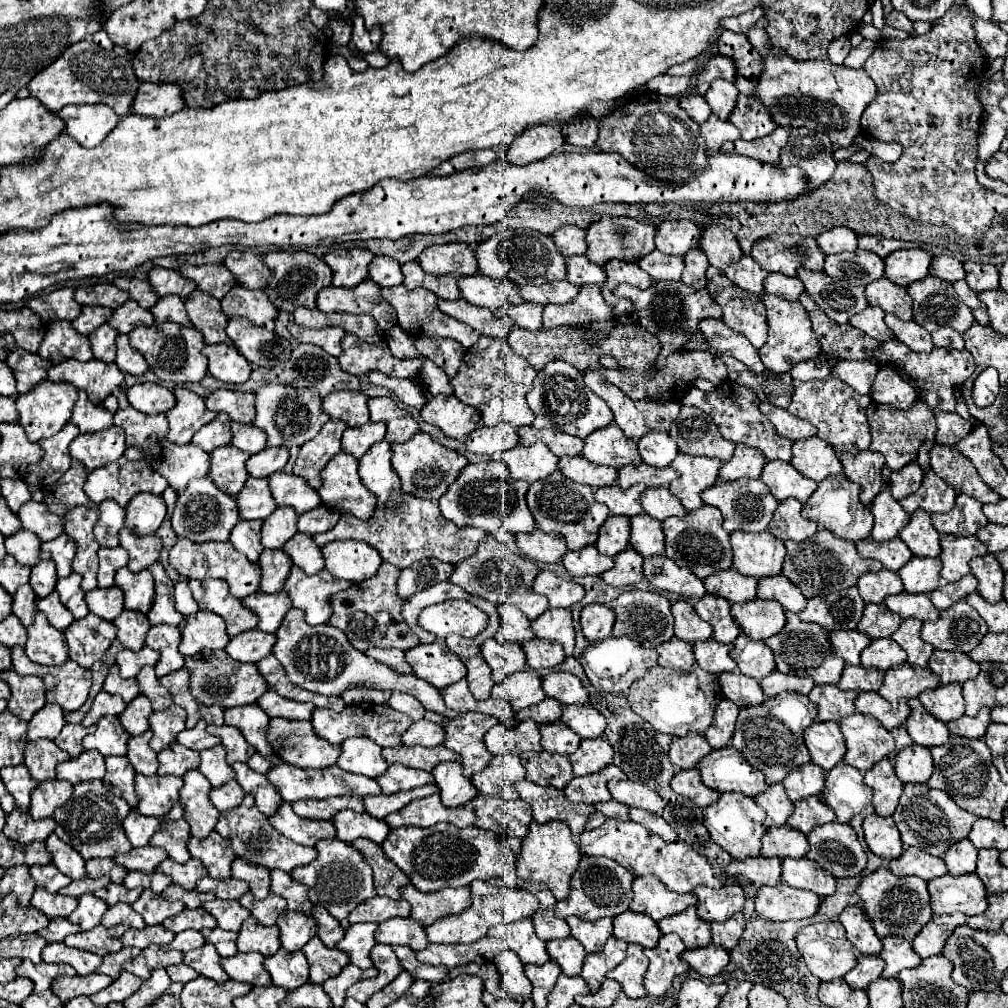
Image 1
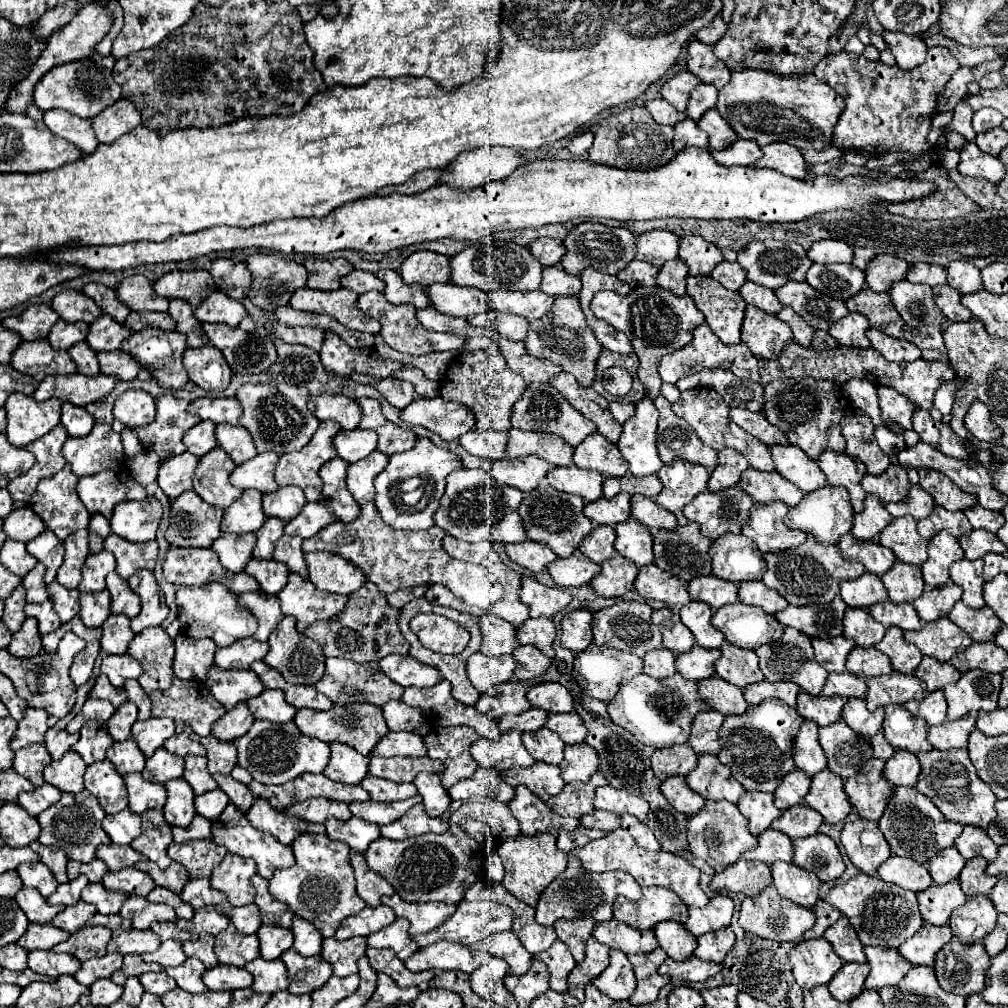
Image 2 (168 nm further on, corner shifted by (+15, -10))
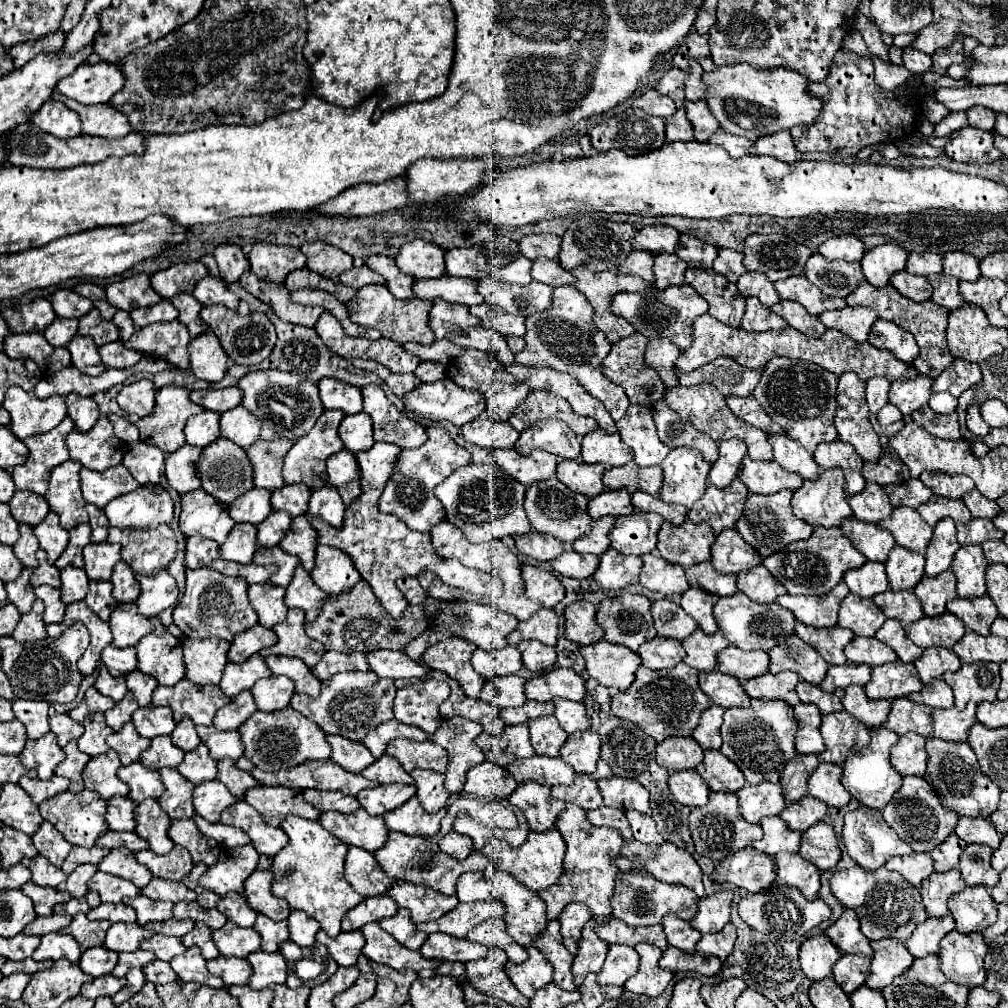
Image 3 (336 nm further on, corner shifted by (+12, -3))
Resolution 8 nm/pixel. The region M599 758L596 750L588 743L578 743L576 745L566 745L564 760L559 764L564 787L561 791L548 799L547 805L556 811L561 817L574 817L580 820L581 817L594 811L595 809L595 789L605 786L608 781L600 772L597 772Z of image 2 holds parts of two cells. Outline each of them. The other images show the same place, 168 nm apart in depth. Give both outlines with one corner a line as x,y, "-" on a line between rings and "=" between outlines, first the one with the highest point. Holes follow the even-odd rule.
588,743
566,745
564,760
559,764
564,784
586,782
597,772
599,758
596,750
=
595,772
586,782
565,784
561,791
548,799
547,805
561,817
581,817
595,809
595,789
608,781
600,772

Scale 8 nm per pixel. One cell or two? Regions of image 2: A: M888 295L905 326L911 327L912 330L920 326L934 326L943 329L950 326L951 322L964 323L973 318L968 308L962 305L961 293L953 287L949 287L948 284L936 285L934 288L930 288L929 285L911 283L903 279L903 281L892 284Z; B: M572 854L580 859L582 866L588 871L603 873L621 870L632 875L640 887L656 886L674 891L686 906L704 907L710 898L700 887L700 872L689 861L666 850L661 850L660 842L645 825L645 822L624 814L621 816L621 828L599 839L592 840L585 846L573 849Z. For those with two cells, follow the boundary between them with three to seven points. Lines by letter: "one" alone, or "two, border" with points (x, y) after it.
A: two, border (932, 288), (931, 291), (935, 304), (950, 322)
B: two, border (621, 828), (638, 845), (646, 850), (660, 850)

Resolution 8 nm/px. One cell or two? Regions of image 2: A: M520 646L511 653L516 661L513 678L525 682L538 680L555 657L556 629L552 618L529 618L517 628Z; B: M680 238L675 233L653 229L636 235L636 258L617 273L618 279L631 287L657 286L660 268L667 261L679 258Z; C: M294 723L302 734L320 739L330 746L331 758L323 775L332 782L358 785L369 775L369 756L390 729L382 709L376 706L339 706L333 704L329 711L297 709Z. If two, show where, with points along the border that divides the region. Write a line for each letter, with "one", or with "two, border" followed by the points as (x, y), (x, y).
A: two, border (520, 646), (532, 644), (552, 658)
B: two, border (636, 258), (651, 262), (659, 268)
C: two, border (328, 743), (337, 741), (348, 744), (368, 757)

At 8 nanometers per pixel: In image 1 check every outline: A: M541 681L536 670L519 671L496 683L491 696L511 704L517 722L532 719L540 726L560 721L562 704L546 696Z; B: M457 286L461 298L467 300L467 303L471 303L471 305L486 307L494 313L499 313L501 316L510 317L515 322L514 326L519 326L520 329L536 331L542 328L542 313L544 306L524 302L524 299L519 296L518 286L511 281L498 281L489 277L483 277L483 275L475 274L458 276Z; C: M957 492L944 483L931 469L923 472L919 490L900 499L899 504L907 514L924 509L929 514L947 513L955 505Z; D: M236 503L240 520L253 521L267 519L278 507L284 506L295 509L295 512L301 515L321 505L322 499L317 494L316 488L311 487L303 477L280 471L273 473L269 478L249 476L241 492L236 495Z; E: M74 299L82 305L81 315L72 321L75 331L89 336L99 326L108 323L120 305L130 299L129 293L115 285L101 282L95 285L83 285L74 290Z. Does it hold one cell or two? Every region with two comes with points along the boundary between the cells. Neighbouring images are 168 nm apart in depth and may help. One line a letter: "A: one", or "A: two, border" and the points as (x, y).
A: two, border (545, 695), (539, 702), (524, 706), (515, 712)
B: two, border (523, 302), (504, 305), (497, 312)
C: one
D: two, border (268, 478), (270, 493), (278, 506)
E: two, border (82, 306), (106, 306), (113, 312)

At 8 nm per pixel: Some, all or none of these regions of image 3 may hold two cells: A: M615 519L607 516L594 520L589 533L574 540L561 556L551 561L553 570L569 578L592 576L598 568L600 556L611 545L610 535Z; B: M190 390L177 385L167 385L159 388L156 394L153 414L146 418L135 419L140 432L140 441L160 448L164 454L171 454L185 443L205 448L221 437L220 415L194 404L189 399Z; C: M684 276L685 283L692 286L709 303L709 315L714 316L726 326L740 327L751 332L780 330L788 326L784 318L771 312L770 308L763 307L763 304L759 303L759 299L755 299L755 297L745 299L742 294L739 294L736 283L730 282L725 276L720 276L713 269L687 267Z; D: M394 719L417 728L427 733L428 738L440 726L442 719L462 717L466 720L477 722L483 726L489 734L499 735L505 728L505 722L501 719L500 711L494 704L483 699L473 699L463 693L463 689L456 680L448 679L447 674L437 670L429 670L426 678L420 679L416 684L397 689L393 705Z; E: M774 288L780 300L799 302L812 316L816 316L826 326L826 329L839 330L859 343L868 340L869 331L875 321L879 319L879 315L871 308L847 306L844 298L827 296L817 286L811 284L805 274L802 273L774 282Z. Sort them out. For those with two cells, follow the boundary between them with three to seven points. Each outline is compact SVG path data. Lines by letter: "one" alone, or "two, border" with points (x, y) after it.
A: two, border (569, 548), (579, 552), (593, 553), (599, 557)
B: two, border (204, 409), (194, 414), (184, 424), (183, 432), (186, 442)
C: two, border (746, 299), (744, 312), (740, 317), (740, 327)
D: two, border (426, 678), (433, 677), (442, 680), (449, 687), (449, 694), (439, 707), (442, 718)
E: two, border (846, 306), (829, 309), (816, 316)

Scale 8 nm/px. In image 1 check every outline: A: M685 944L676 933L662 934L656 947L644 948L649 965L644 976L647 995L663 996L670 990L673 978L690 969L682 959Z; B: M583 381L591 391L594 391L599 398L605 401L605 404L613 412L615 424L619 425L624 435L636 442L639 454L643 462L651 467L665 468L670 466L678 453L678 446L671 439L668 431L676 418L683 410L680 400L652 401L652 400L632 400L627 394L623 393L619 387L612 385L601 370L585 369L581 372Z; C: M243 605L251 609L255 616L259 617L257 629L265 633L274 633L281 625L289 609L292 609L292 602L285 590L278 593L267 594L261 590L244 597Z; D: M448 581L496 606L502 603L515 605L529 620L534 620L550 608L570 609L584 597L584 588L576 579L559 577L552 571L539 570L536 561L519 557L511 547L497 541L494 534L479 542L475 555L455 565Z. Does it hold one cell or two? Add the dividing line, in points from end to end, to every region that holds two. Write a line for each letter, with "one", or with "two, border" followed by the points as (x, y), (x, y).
A: one
B: two, border (667, 432), (663, 430), (649, 430), (637, 442)
C: one
D: two, border (540, 570), (532, 581), (532, 588), (546, 598), (549, 608)

